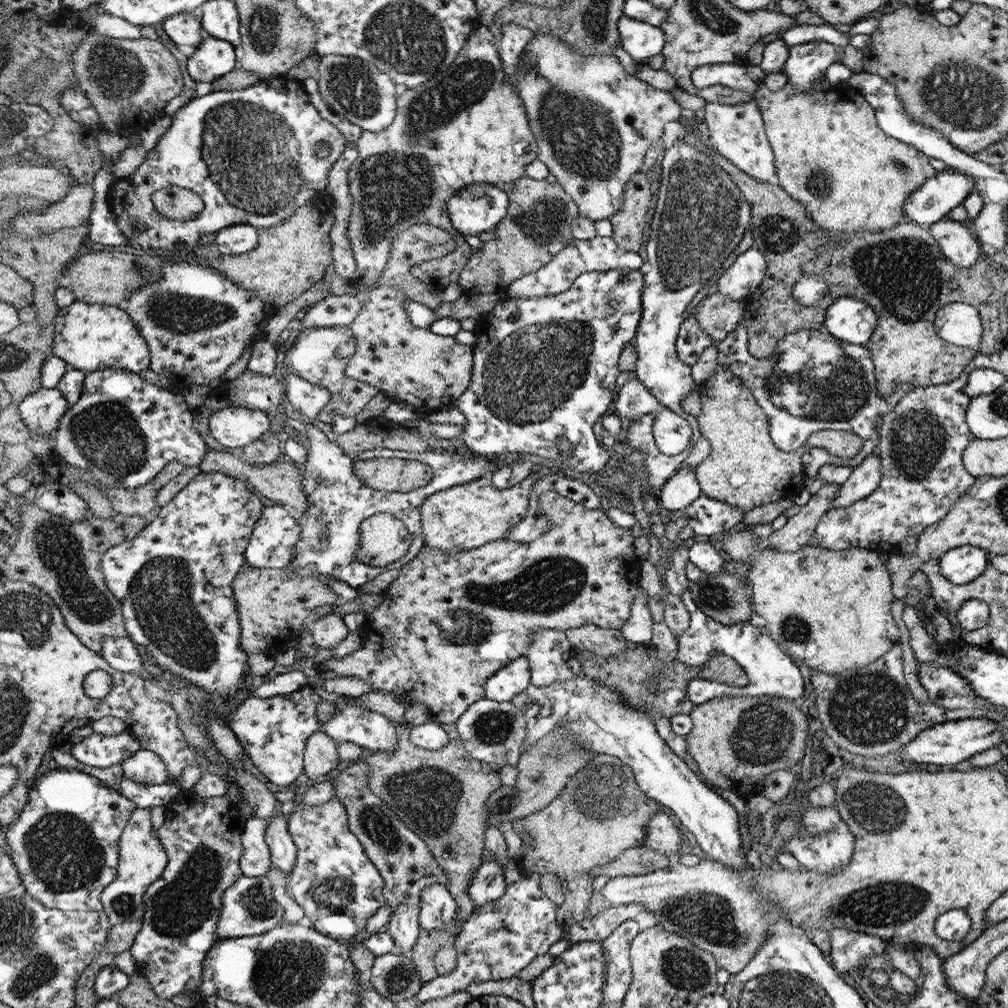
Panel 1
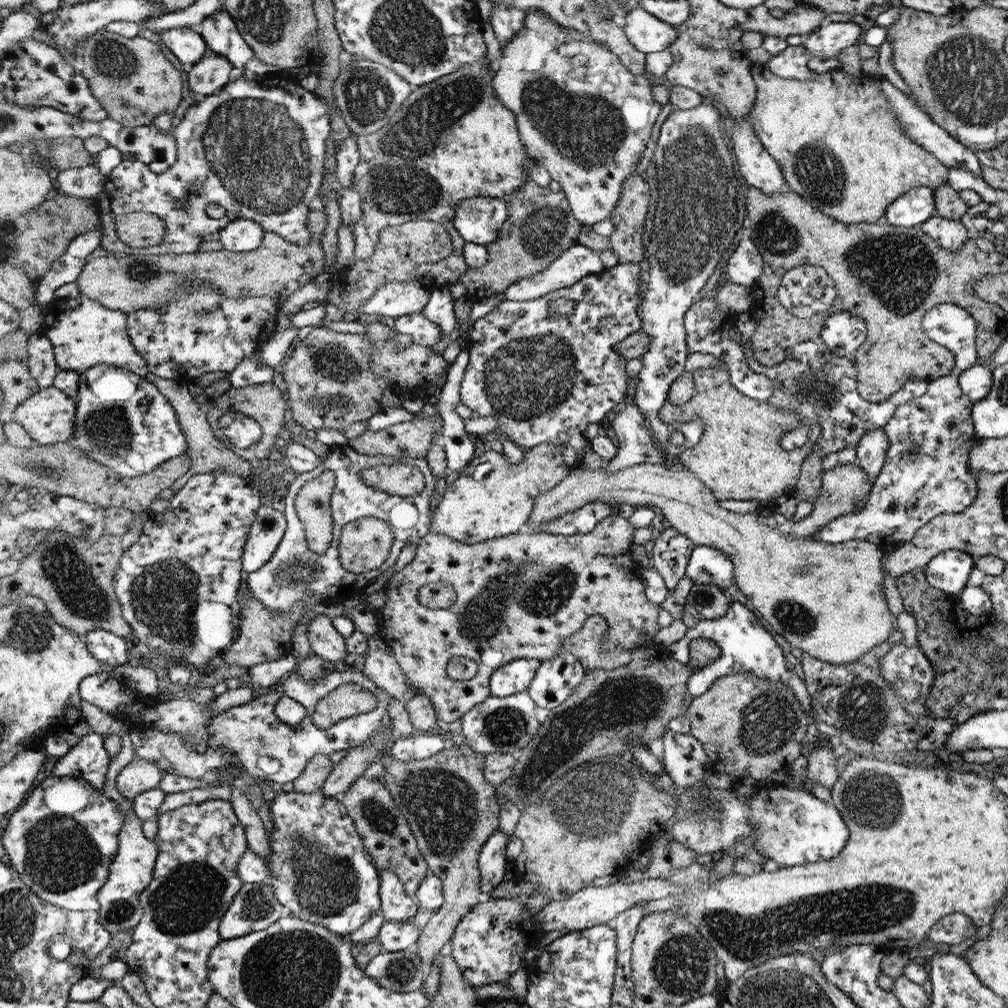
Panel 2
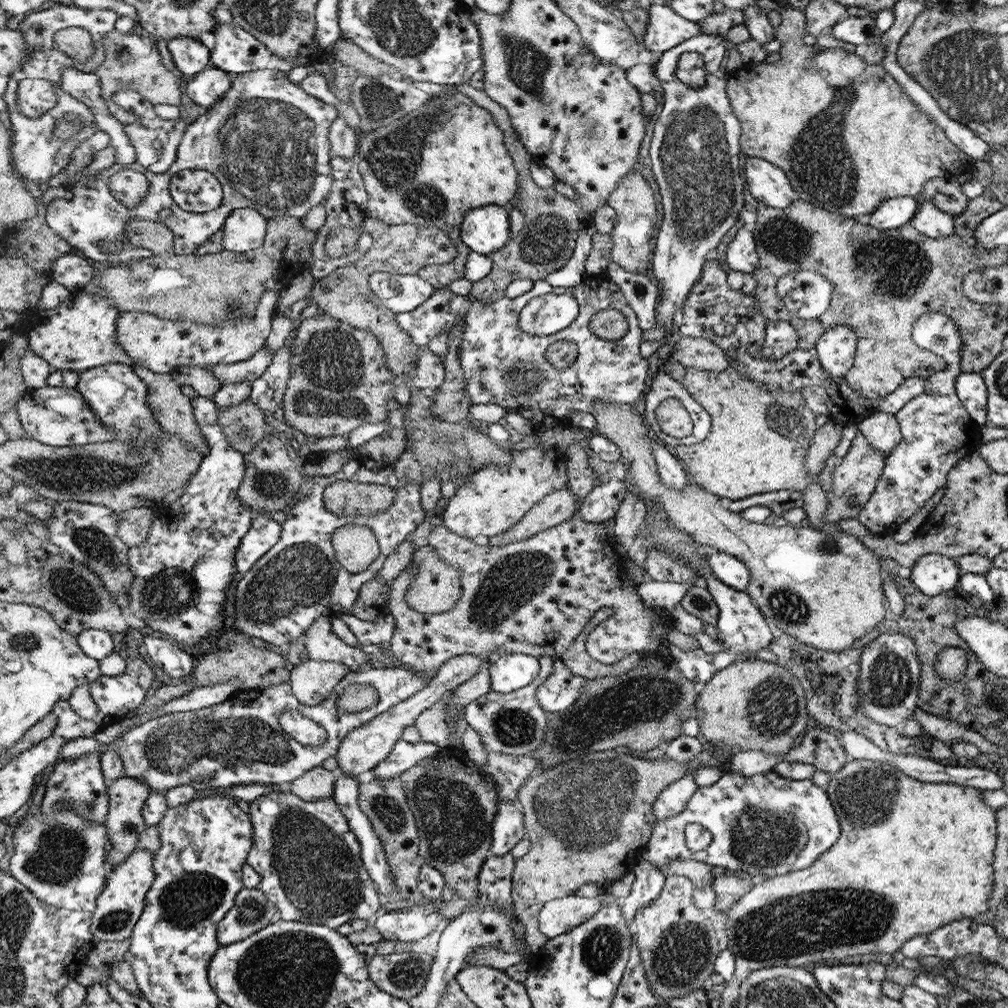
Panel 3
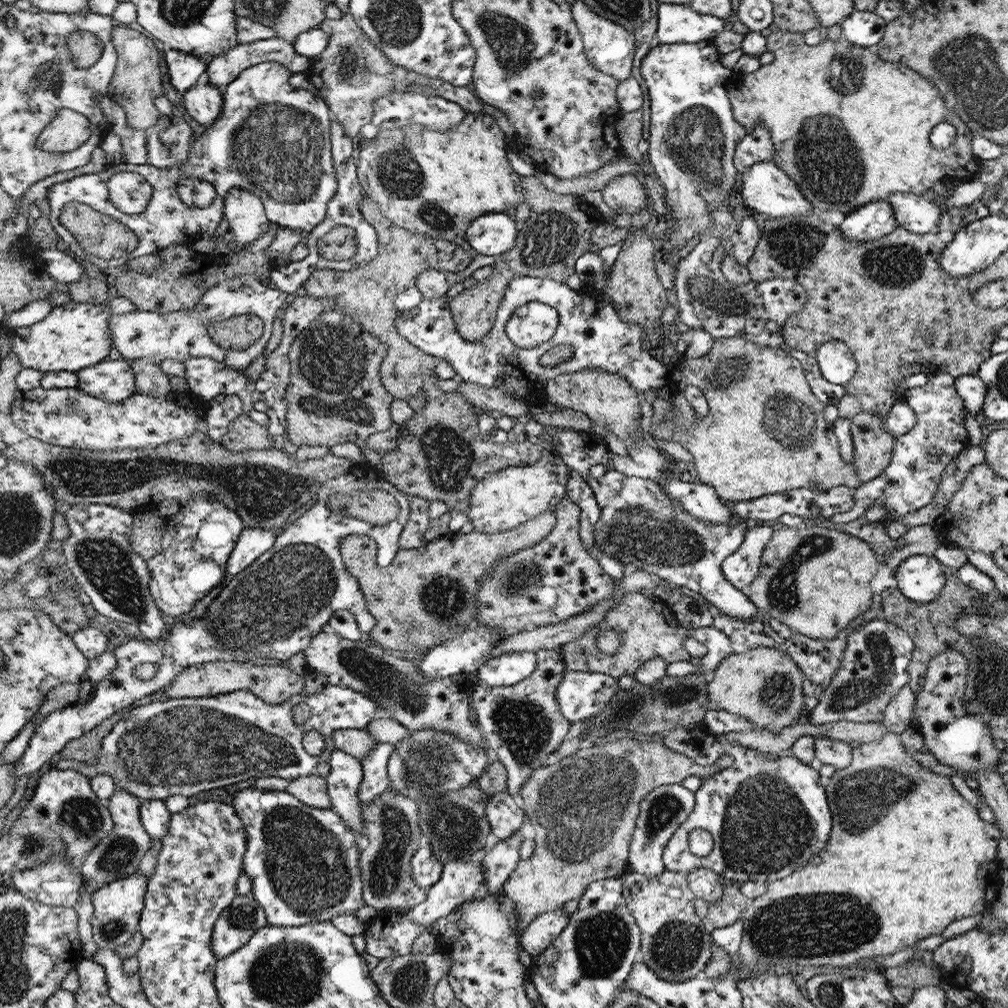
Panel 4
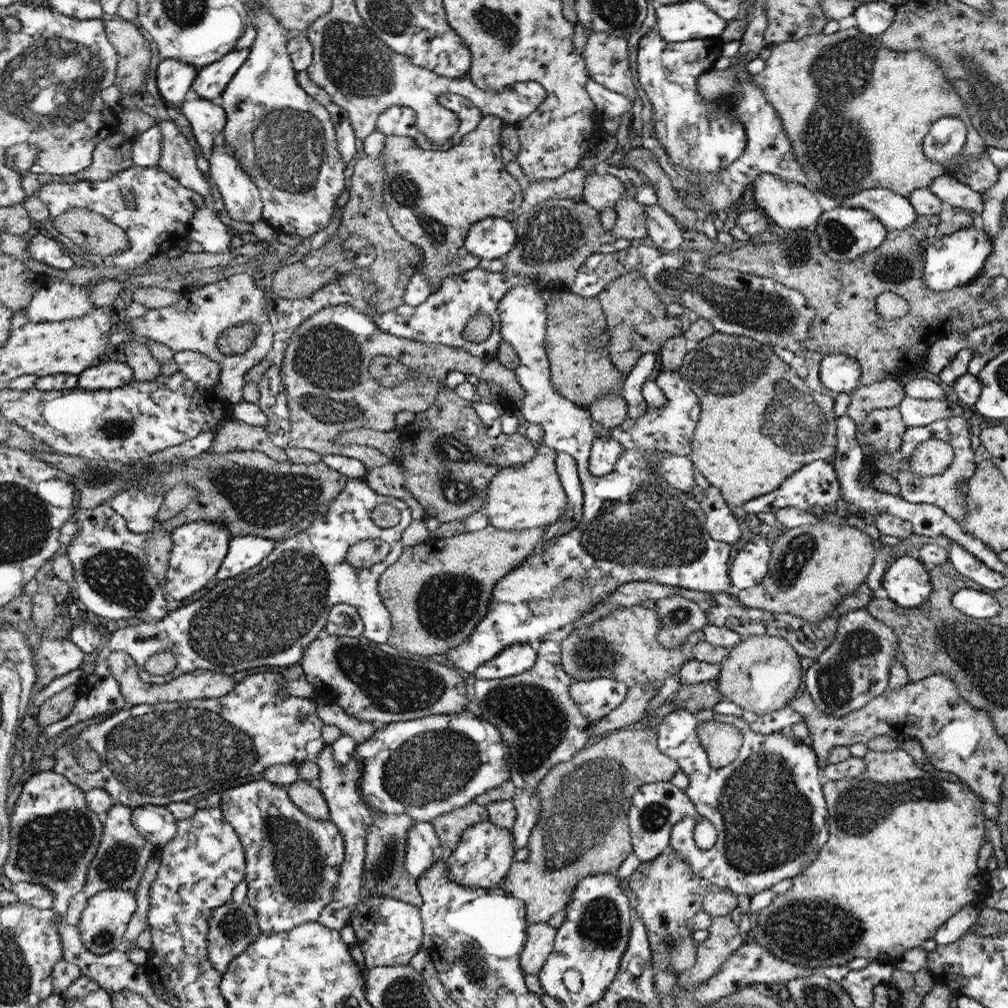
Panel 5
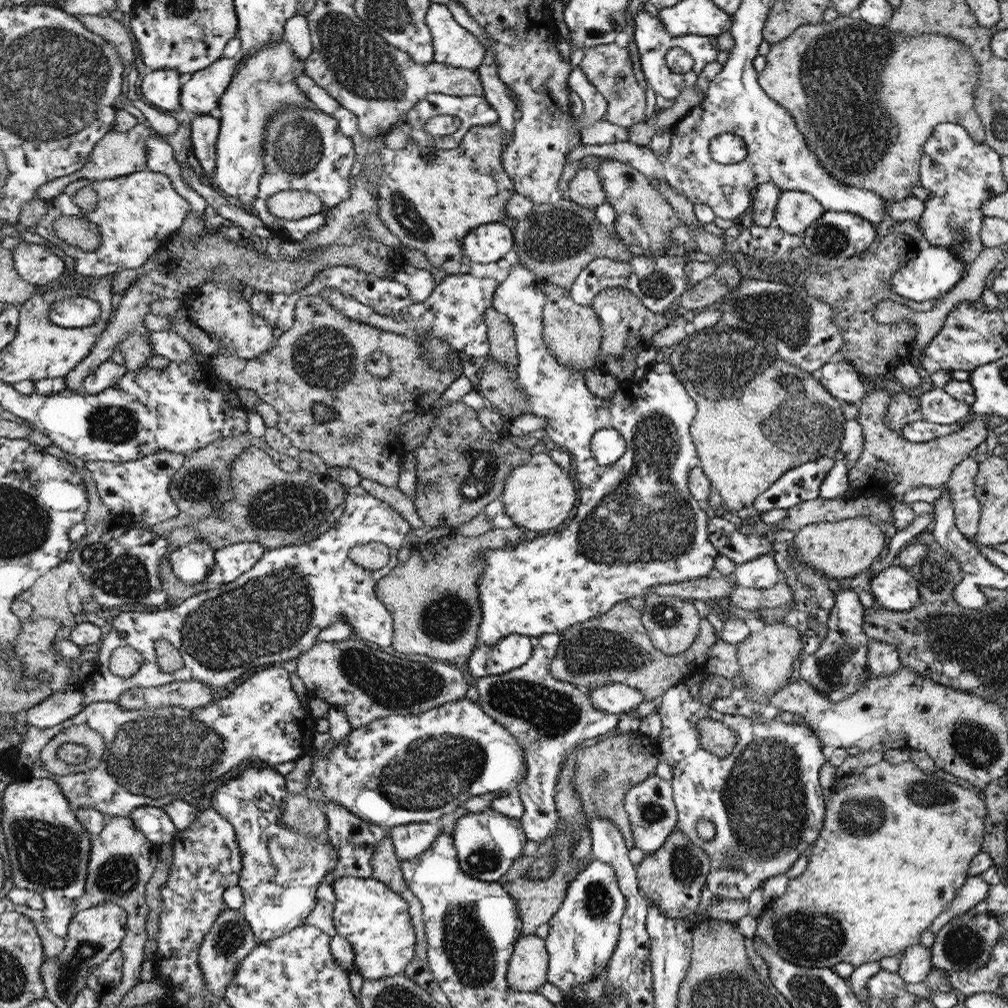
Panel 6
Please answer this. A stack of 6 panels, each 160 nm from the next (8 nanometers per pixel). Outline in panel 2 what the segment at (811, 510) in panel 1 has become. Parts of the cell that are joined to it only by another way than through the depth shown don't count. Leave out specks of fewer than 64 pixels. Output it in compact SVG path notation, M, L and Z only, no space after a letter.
M857 463L834 467L823 473L820 492L813 503L813 512L808 517L792 525L790 531L797 539L813 538L831 520L845 514L852 514L862 510L867 505L873 482L869 480L867 472Z

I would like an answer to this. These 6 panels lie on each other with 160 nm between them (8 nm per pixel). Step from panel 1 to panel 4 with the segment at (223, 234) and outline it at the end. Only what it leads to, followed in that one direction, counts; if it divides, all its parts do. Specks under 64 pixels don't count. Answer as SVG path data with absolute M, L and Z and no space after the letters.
M234 187L227 194L224 217L225 230L234 234L236 244L242 249L263 235L270 223L263 200L242 187Z

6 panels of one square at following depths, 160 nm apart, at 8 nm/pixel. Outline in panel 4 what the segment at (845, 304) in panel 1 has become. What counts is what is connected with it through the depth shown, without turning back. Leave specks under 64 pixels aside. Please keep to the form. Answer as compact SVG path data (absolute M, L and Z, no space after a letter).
M830 340L822 344L815 354L822 376L834 385L851 382L858 369L858 361L848 349L847 344L839 340Z

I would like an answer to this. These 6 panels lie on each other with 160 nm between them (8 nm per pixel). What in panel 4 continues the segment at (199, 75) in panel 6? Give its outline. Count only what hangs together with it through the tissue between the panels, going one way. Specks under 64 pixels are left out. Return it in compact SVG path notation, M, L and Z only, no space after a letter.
M272 37L270 39L262 39L245 44L237 44L231 50L227 50L224 54L216 56L211 60L208 60L208 81L210 84L223 90L228 87L228 84L235 82L239 76L256 64L262 64L264 62L274 61L276 64L282 64L284 68L290 69L293 74L300 72L309 72L313 64L313 57L301 55L296 52L294 44L290 41L278 37Z

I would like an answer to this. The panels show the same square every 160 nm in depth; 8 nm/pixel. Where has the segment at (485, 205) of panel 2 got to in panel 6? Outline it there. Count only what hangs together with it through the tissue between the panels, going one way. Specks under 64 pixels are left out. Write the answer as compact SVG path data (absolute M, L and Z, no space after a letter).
M504 223L476 227L463 240L465 255L478 264L497 262L512 250L512 230Z

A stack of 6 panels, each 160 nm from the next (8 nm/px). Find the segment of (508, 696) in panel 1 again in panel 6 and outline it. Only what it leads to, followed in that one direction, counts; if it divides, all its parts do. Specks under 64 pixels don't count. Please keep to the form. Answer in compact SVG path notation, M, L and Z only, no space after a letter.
M512 633L493 645L477 645L465 667L472 680L485 676L506 674L522 667L534 654L533 638Z

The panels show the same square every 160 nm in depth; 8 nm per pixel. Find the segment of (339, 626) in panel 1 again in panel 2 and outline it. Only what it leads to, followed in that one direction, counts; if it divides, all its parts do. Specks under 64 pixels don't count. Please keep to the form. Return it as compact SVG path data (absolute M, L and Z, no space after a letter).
M332 614L317 615L308 626L307 637L313 654L330 664L349 654L345 638L334 626Z

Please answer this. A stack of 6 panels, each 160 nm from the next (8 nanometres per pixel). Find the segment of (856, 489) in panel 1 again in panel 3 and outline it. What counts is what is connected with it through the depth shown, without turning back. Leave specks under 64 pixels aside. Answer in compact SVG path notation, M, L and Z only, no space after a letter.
M875 412L858 425L866 440L884 456L891 453L901 441L898 419L893 414Z

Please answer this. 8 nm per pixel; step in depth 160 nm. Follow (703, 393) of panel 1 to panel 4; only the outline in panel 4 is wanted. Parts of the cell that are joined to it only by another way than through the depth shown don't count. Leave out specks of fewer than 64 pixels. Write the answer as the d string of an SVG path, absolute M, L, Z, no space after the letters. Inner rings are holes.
M740 337L719 338L710 348L708 356L680 359L672 367L666 384L671 387L678 418L676 424L686 424L684 436L680 436L676 442L692 454L694 469L690 475L698 483L712 485L725 503L731 505L802 487L825 491L833 486L849 486L854 490L861 485L860 477L851 462L838 454L839 442L836 442L836 436L824 434L824 430L833 429L832 424L823 417L823 412L828 412L828 404L824 404L814 394L801 362L792 356L792 351L762 348L755 342ZM686 387L701 388L709 404L707 414L695 414L685 397ZM838 458L840 472L826 472L832 466L832 460Z

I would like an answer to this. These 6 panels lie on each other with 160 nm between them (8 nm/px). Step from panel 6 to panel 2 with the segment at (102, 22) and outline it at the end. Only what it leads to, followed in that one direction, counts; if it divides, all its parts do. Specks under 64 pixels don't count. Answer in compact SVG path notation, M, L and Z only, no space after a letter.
M101 30L86 40L86 70L84 76L90 80L90 86L100 103L108 110L109 119L124 123L124 126L152 125L158 116L174 114L180 108L182 100L182 72L168 60L162 52L162 46L142 37L127 37L121 34Z

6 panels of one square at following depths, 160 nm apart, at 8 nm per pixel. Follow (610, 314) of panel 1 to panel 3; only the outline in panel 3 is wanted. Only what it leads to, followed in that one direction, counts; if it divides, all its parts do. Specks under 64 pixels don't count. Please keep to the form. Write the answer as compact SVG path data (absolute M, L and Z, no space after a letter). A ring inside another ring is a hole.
M607 273L586 275L578 286L555 287L546 279L533 281L532 289L521 296L510 299L501 298L492 304L483 304L477 300L471 300L467 296L456 295L448 287L436 289L419 307L414 310L398 313L397 323L413 338L413 341L420 348L432 342L443 332L453 332L455 322L463 316L465 325L461 330L460 350L458 357L461 362L465 380L466 396L471 398L473 404L498 404L506 408L508 412L517 412L520 416L534 422L533 435L539 432L540 428L547 429L571 426L569 416L574 411L591 413L595 409L595 402L603 403L624 403L636 402L646 392L646 380L650 378L648 358L640 356L640 345L643 330L640 328L639 320L632 307L621 292L621 288L607 277ZM547 294L569 294L579 304L579 315L562 331L550 336L532 336L519 327L519 316L530 300L540 295ZM600 310L620 310L628 318L628 332L622 340L602 340L601 336L594 334L590 321L594 314ZM559 340L571 340L578 348L578 356L574 363L565 369L555 369L544 359L547 348Z

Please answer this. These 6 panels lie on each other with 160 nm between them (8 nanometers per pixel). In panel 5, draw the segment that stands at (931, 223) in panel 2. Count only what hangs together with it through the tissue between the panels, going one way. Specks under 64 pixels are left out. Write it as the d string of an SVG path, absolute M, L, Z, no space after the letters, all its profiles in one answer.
M888 188L864 189L837 202L840 207L867 209L879 218L888 231L913 228L914 221L920 218L908 197Z

